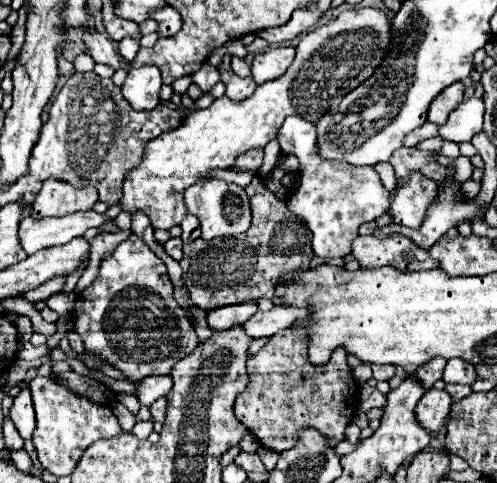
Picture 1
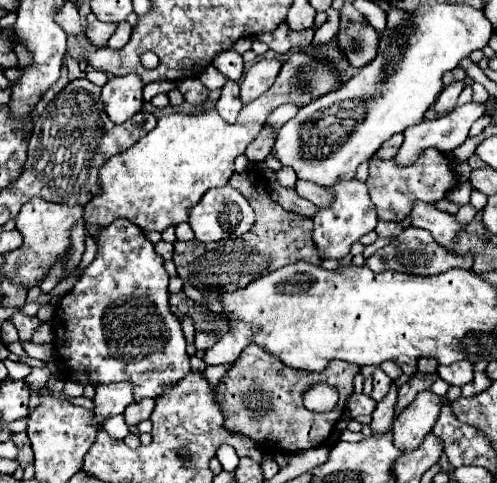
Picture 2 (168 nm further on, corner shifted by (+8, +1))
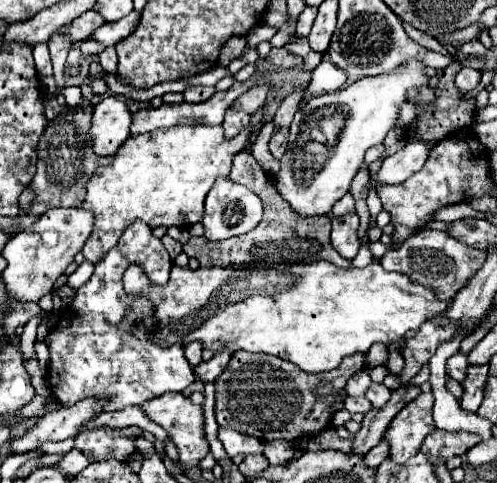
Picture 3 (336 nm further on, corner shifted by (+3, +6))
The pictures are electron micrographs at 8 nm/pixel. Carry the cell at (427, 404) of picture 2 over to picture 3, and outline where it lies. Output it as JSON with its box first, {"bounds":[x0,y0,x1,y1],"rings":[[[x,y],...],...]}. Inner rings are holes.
{"bounds":[385,392,435,464],"rings":[[[421,392],[413,402],[409,402],[409,406],[405,406],[405,410],[401,410],[393,418],[389,430],[385,432],[385,438],[389,440],[391,446],[389,458],[393,462],[405,464],[419,452],[425,436],[435,428],[431,410],[433,410],[433,394]]]}

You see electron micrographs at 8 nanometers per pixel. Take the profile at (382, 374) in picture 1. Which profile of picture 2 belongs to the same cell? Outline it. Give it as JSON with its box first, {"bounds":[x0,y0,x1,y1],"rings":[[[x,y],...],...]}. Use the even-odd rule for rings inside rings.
{"bounds":[370,369,392,401],"rings":[[[376,369],[376,371],[374,371],[374,389],[372,389],[370,397],[372,397],[374,401],[382,401],[384,395],[388,393],[390,385],[392,385],[392,379],[390,379],[382,369]]]}

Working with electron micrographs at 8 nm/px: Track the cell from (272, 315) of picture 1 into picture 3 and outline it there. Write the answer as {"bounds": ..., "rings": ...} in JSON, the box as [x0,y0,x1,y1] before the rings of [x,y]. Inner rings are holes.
{"bounds":[195,348,233,382],"rings":[[[227,348],[215,352],[215,356],[213,356],[209,362],[201,362],[201,364],[195,368],[195,376],[201,378],[203,382],[215,380],[215,378],[225,370],[225,362],[229,362],[231,356],[233,356],[233,352],[227,350]]]}

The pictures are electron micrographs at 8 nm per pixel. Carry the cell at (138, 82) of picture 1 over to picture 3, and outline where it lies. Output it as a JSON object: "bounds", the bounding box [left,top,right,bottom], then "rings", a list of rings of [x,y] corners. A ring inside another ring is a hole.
{"bounds":[93,94,133,156],"rings":[[[103,94],[101,102],[95,104],[93,112],[93,150],[97,150],[97,154],[101,156],[115,154],[131,134],[131,116],[133,114],[121,96]]]}

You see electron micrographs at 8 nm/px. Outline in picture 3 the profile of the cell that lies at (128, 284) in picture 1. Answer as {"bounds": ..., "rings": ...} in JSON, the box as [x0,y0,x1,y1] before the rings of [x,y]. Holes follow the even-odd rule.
{"bounds":[45,220,193,410],"rings":[[[141,220],[133,222],[131,226],[125,228],[125,234],[119,238],[117,246],[109,250],[101,262],[95,264],[93,276],[75,292],[69,308],[61,314],[59,322],[55,328],[45,338],[45,344],[49,346],[51,352],[51,364],[49,364],[49,386],[53,390],[53,396],[63,404],[63,406],[73,406],[75,402],[91,396],[99,396],[103,392],[113,394],[113,402],[105,410],[121,410],[125,406],[133,404],[145,404],[165,392],[183,392],[193,380],[193,368],[185,360],[185,350],[183,344],[171,344],[167,348],[161,348],[161,344],[155,338],[155,310],[153,304],[143,296],[143,294],[127,294],[123,290],[121,278],[123,272],[131,266],[137,264],[141,266],[151,284],[165,286],[169,280],[169,270],[173,268],[173,262],[161,244],[159,238],[151,234],[151,228],[143,224]]]}

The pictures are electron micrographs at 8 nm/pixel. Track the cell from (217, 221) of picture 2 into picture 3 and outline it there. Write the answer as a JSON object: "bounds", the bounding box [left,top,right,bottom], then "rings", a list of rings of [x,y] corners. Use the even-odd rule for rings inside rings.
{"bounds":[205,178,263,240],"rings":[[[217,178],[213,188],[209,190],[205,198],[205,238],[207,240],[227,240],[233,236],[241,236],[249,230],[253,230],[263,218],[263,204],[257,194],[253,194],[249,188],[233,182],[231,178]]]}

